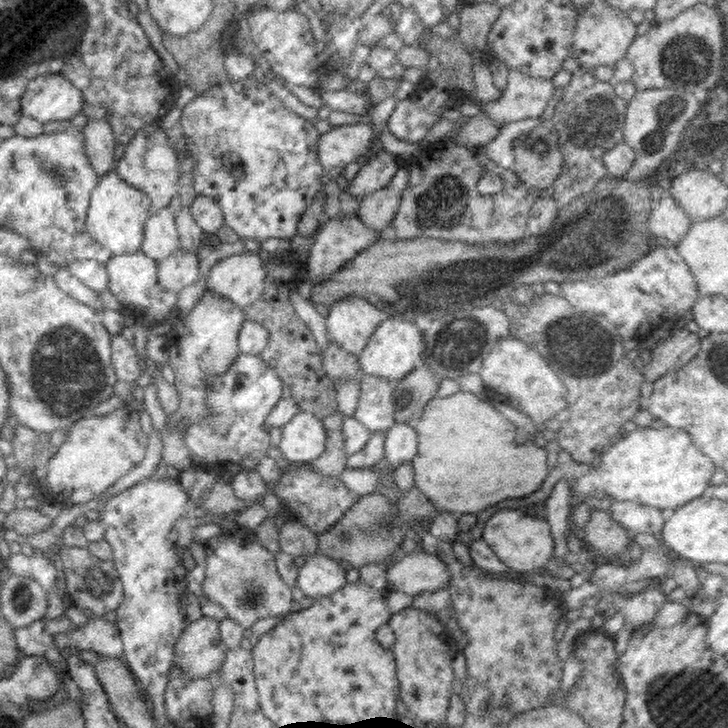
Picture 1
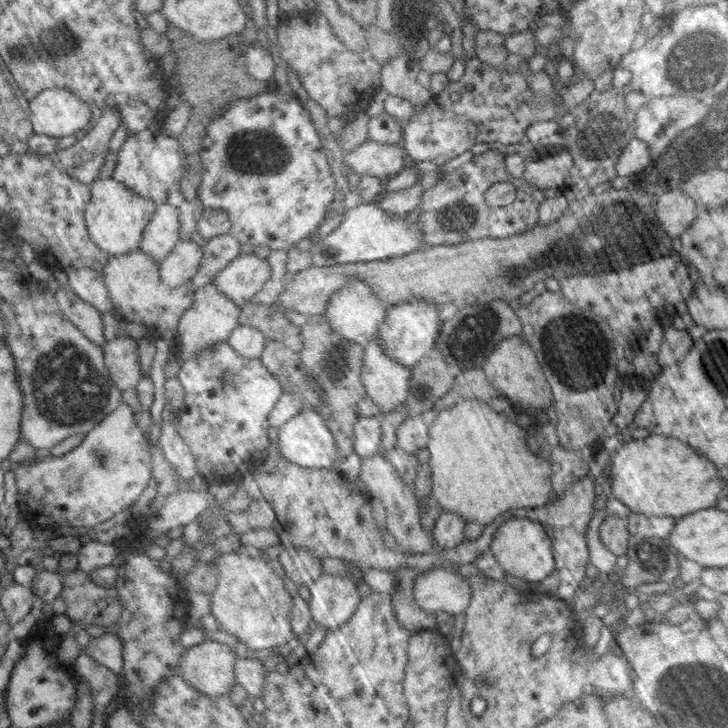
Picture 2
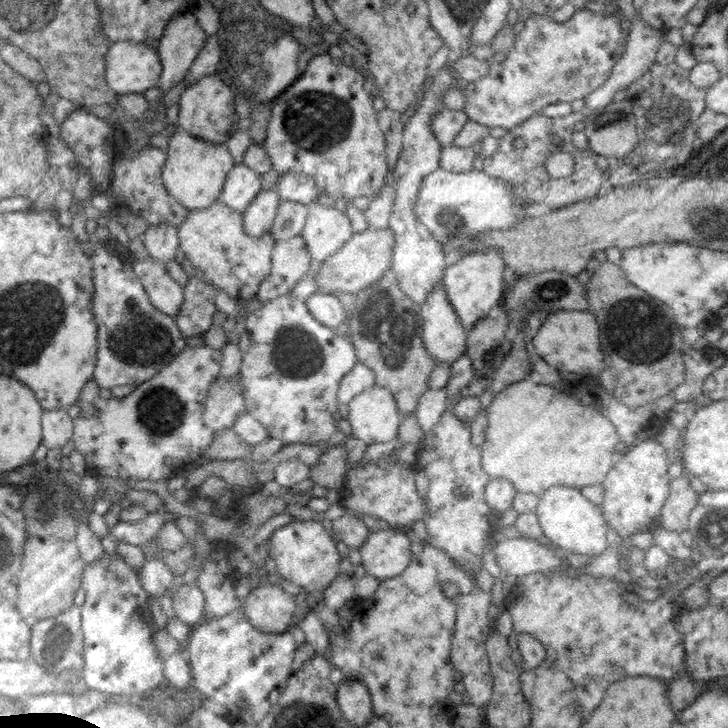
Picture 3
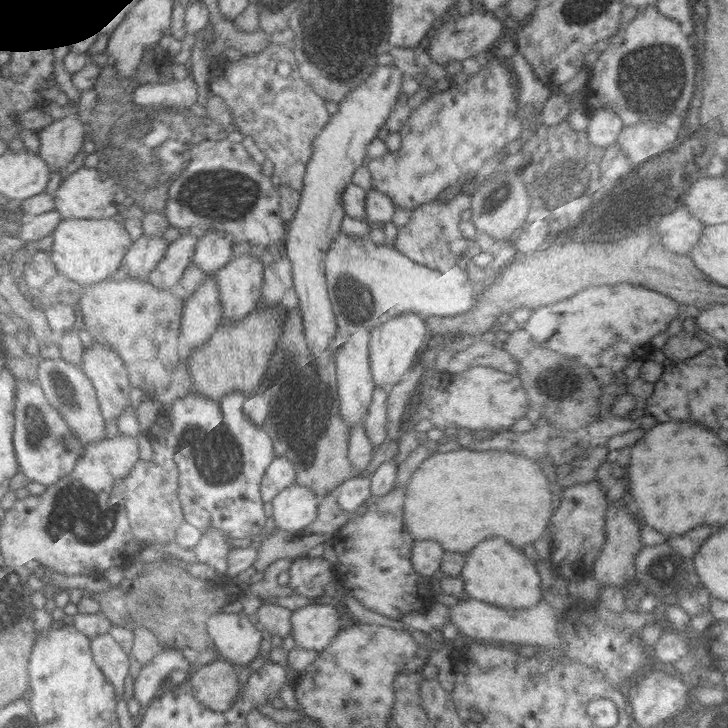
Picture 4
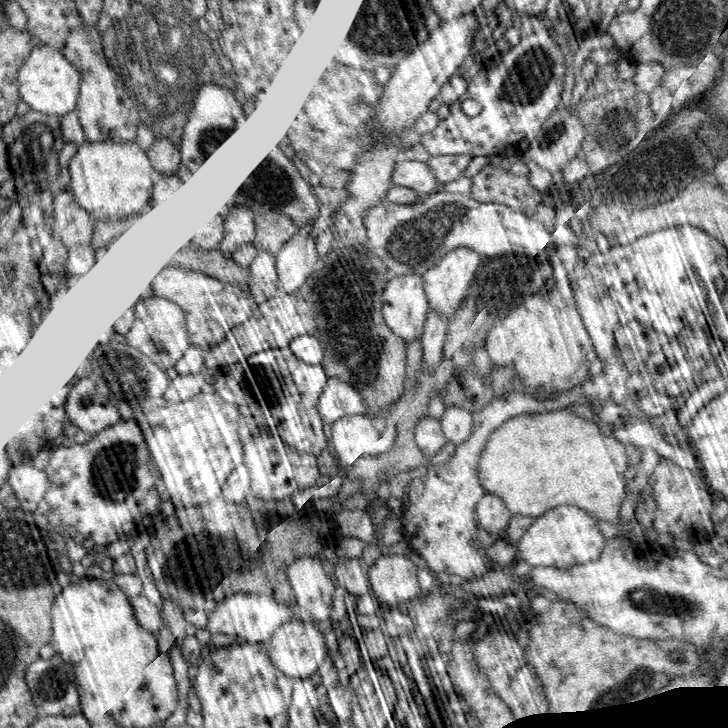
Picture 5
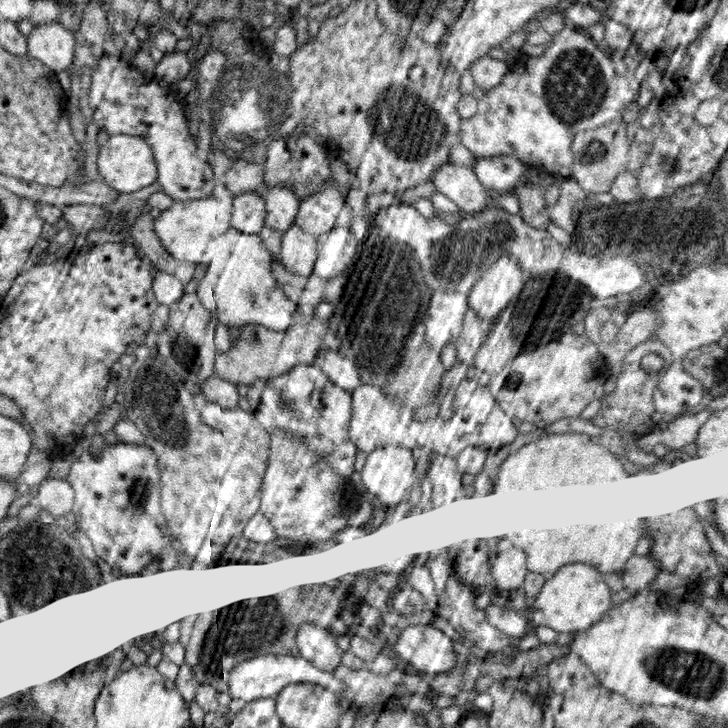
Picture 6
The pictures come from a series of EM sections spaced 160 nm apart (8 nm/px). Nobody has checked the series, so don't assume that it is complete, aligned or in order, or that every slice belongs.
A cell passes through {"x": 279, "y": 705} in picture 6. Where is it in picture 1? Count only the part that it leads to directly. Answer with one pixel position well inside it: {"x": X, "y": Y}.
{"x": 199, "y": 651}

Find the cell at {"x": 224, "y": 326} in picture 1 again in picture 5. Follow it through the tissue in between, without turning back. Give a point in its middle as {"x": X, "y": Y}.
{"x": 263, "y": 271}

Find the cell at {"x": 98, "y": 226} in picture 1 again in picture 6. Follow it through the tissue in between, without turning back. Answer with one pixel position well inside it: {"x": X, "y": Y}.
{"x": 197, "y": 231}

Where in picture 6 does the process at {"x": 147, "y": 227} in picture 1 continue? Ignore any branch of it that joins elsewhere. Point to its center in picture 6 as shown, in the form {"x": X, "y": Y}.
{"x": 248, "y": 216}

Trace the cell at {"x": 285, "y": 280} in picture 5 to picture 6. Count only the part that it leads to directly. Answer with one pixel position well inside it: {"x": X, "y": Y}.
{"x": 336, "y": 248}

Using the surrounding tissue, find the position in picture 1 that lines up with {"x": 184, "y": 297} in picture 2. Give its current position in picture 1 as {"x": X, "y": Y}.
{"x": 195, "y": 283}

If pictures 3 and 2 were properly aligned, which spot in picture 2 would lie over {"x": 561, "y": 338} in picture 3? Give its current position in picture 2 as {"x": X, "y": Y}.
{"x": 507, "y": 356}

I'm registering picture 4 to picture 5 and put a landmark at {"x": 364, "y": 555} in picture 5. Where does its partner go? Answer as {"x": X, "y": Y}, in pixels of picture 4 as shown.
{"x": 295, "y": 604}

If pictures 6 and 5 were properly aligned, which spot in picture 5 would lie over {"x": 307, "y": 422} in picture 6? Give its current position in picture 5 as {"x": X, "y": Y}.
{"x": 284, "y": 388}

